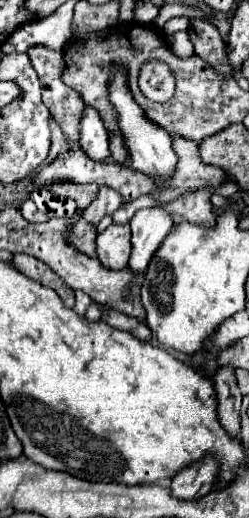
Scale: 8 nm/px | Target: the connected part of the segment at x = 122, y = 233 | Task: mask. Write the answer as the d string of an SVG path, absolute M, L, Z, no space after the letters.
M110 224L96 238L98 260L106 268L124 268L130 258L130 226L128 224Z

